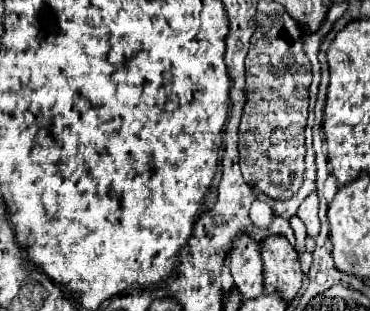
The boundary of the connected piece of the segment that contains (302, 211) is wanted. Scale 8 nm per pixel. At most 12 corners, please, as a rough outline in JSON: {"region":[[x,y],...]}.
{"region":[[311,193],[299,207],[299,219],[309,237],[319,235],[317,193]]}

